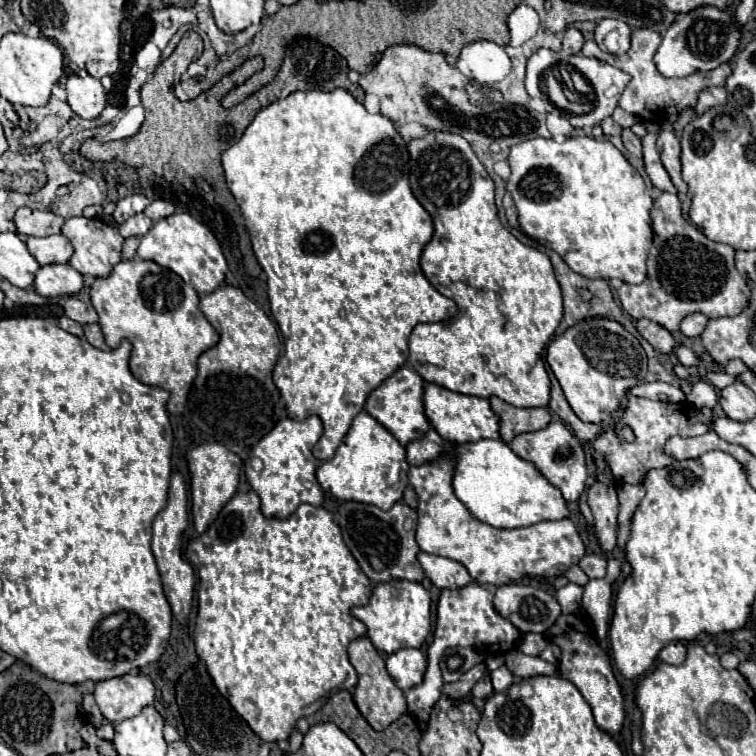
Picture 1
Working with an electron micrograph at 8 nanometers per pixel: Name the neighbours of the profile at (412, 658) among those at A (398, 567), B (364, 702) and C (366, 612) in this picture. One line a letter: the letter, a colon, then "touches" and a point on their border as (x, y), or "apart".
A: apart
B: touches (391, 677)
C: touches (401, 649)

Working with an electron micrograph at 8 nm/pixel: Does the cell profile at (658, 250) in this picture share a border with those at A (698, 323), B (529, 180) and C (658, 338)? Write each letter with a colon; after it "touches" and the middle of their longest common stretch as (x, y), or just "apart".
A: touches (693, 313)
B: touches (649, 250)
C: touches (655, 322)

